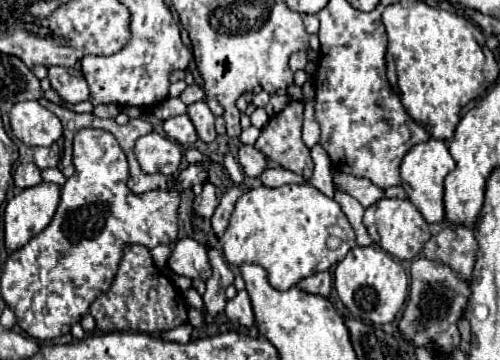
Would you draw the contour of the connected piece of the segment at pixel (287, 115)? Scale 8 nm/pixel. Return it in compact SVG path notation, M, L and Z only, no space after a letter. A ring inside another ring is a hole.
M289 102L287 108L273 116L269 124L261 130L255 148L259 148L269 160L273 160L281 168L287 168L309 180L313 162L309 148L301 140L301 124L303 104Z

